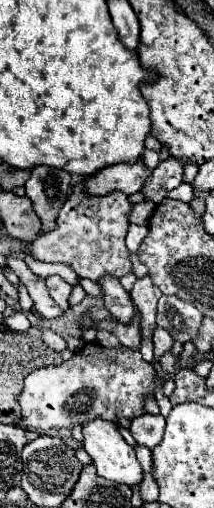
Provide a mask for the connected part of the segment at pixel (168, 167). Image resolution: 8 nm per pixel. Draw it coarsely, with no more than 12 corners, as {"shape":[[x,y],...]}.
{"shape":[[181,159],[161,161],[153,169],[143,193],[159,201],[181,185],[185,163]]}

